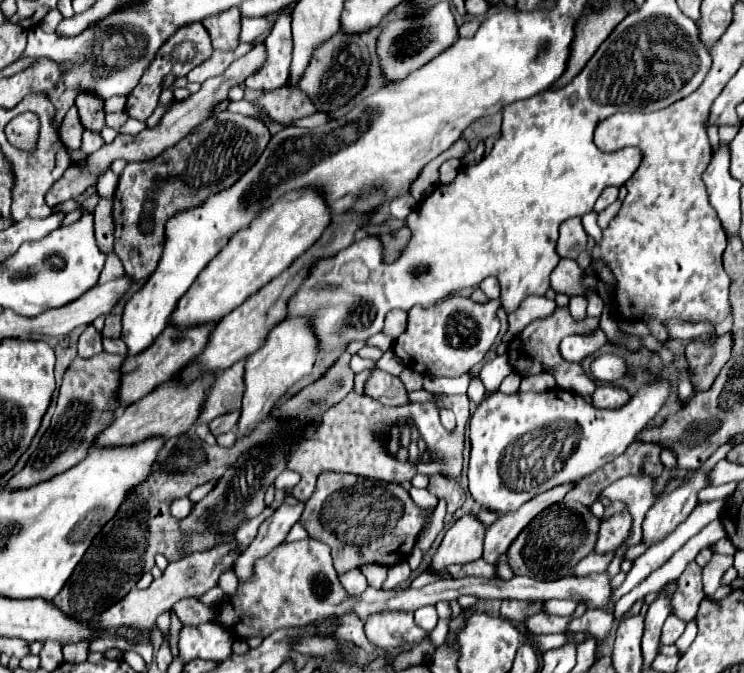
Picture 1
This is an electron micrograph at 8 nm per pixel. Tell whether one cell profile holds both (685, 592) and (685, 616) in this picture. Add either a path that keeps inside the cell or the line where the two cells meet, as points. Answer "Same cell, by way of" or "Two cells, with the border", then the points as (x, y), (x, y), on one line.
Same cell, by way of (687, 601)

